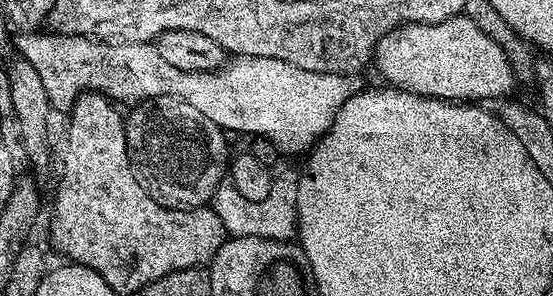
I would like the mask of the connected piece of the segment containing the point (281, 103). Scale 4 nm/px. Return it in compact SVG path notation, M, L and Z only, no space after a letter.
M28 32L17 40L20 49L19 57L34 66L46 88L46 96L53 111L71 107L77 94L95 92L104 94L113 103L128 102L135 104L145 102L147 98L158 96L174 96L178 100L186 100L206 116L214 125L225 132L233 130L236 134L248 134L257 138L265 138L276 145L277 151L288 154L300 154L311 151L312 147L324 137L324 133L334 124L338 112L346 100L354 93L353 79L347 74L327 74L326 72L306 72L306 68L298 68L287 60L274 60L266 56L233 57L225 61L219 70L210 72L182 72L182 68L174 68L163 56L158 56L155 45L146 42L125 42L113 44L101 42L94 38L70 36L55 32Z

